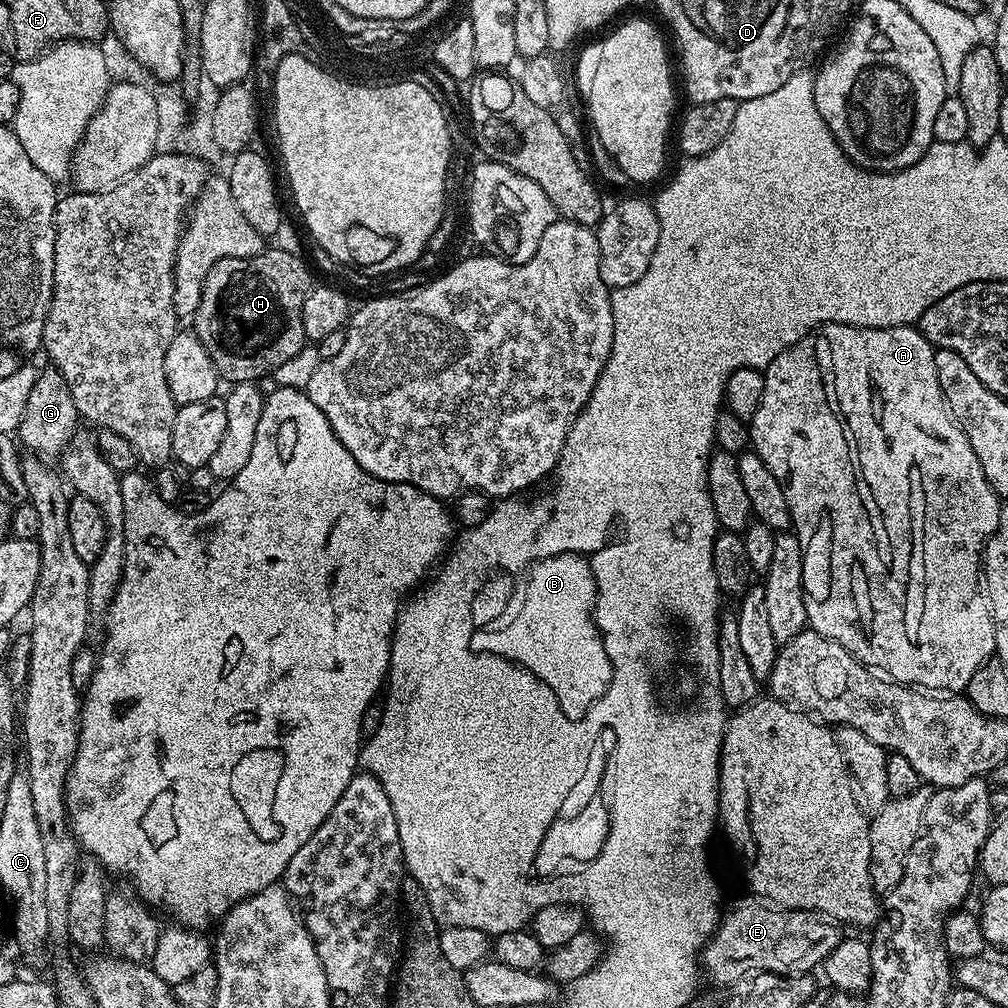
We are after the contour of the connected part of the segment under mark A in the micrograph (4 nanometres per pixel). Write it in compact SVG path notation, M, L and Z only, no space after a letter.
M822 324L807 332L794 346L782 350L768 368L763 369L762 402L750 421L750 448L770 466L778 478L790 506L794 535L802 546L802 582L808 615L808 628L842 646L850 655L897 684L919 686L924 690L943 690L956 694L967 689L974 670L993 659L996 627L992 607L982 587L982 557L989 536L995 532L1002 507L1001 497L990 486L966 438L942 394L936 369L936 349L919 327L903 324L897 328L859 328L849 324Z

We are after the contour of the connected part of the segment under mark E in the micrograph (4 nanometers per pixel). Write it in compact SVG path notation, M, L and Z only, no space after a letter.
M751 898L752 900L736 900L732 904L732 909L725 911L721 915L719 924L716 925L715 932L712 933L703 953L702 953L702 968L716 984L732 984L739 976L747 977L749 974L755 974L758 972L772 972L776 976L791 977L793 974L808 974L813 970L811 968L819 969L823 965L824 959L833 952L833 950L840 945L842 939L841 929L837 927L835 923L829 922L827 919L821 918L815 912L798 912L793 911L789 914L787 911L781 910L779 907L773 906L771 903L765 902L760 898Z

